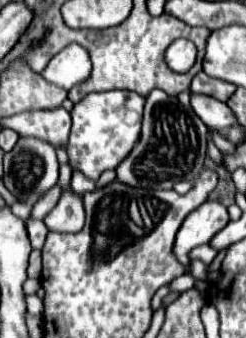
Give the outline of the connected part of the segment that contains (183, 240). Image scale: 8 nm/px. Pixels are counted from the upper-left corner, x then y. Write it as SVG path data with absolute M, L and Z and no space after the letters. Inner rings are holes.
M207 201L199 205L195 211L191 211L191 215L187 215L187 219L183 221L183 227L179 229L175 241L175 255L181 261L181 265L187 269L190 262L189 251L197 245L209 243L211 237L217 231L221 231L227 223L227 207L219 201Z

